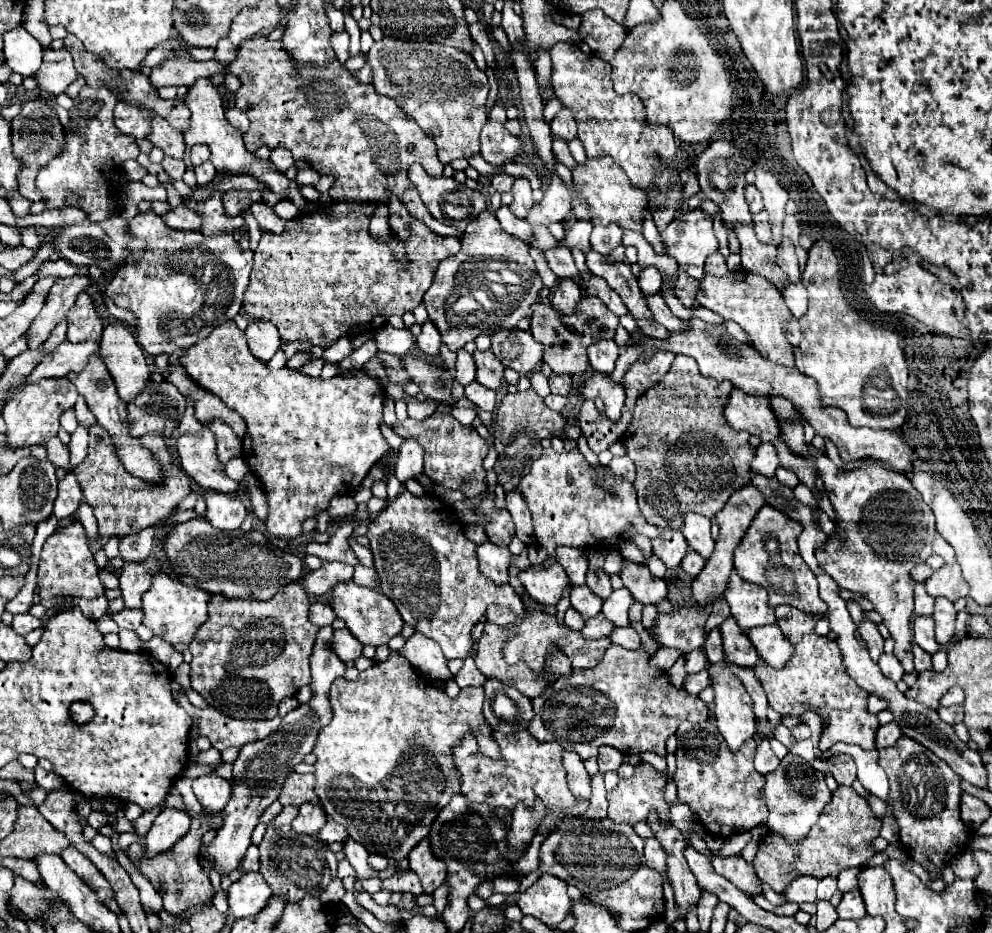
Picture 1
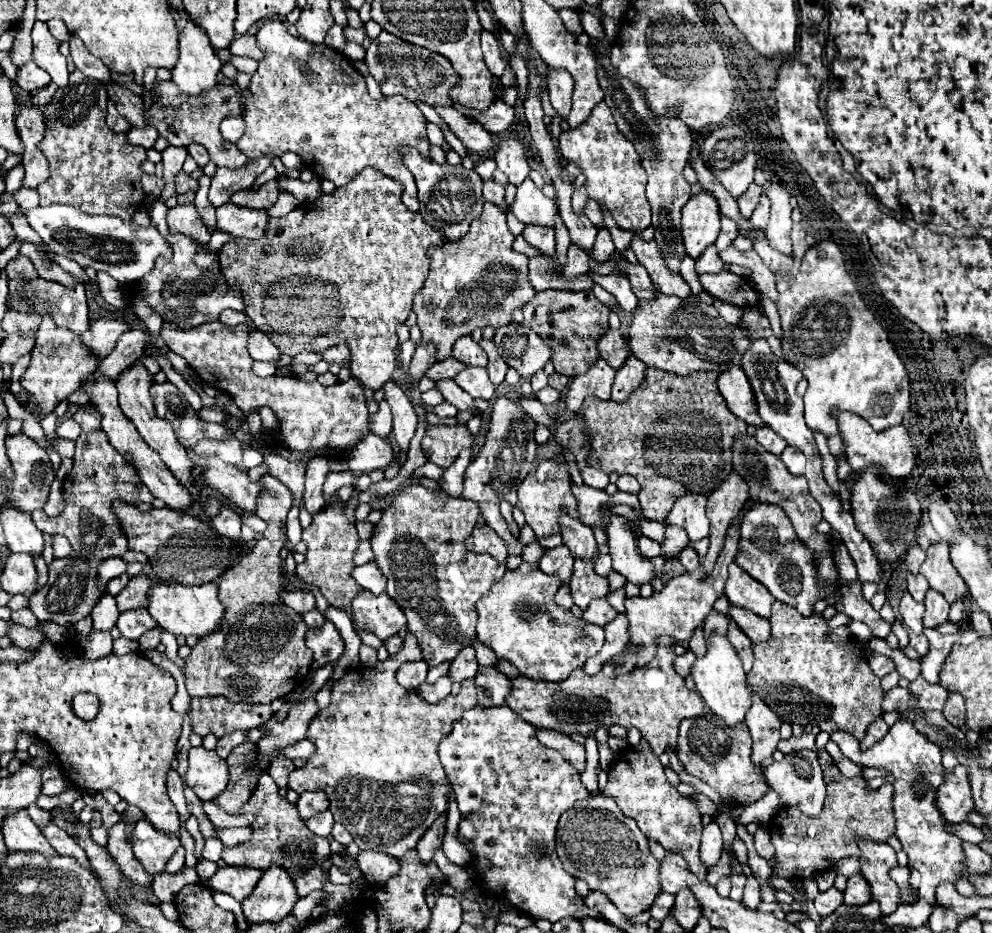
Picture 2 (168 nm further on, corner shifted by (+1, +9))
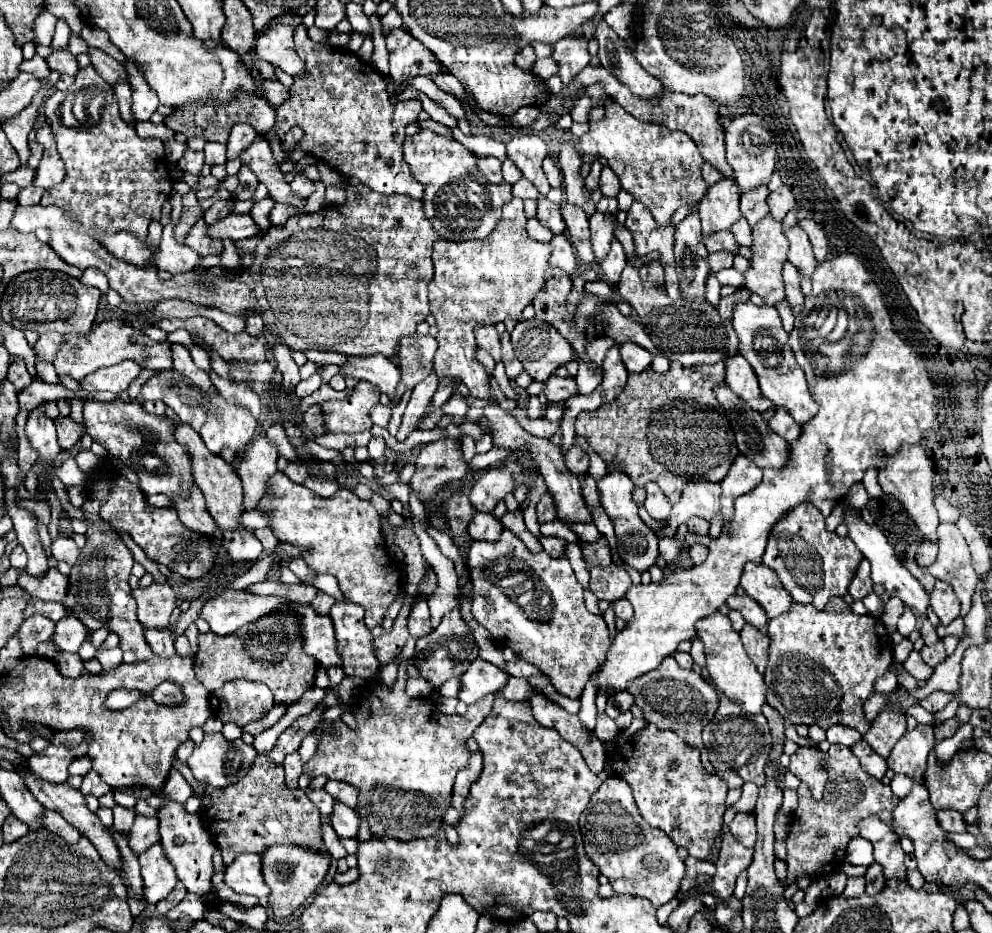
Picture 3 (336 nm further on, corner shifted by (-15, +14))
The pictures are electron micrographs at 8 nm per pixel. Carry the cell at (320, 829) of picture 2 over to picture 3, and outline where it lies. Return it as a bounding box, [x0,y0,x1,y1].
[306,790,334,822]

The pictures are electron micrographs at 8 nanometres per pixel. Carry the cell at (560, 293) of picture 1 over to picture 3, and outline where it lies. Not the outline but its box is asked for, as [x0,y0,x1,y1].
[590,212,616,264]

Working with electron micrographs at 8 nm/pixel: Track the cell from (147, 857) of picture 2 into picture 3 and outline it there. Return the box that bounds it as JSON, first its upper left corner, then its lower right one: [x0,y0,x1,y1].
[140,842,178,904]

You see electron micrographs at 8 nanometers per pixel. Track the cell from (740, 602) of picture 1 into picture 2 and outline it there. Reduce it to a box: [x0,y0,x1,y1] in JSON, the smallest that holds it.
[726,563,774,619]

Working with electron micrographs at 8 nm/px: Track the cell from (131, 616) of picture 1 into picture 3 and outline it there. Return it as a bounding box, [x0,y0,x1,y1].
[144,628,176,658]

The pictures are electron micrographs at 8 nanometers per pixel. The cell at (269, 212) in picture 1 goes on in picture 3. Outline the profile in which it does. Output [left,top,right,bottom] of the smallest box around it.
[208,214,260,240]

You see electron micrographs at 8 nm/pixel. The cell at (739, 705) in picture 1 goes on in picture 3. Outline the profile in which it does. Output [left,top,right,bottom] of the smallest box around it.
[698,612,766,714]

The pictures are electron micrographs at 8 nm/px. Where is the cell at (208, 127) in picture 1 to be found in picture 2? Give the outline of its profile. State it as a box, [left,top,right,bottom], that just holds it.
[172,13,222,95]

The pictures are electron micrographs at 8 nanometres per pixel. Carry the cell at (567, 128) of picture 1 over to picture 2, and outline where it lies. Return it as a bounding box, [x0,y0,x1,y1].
[548,67,574,117]

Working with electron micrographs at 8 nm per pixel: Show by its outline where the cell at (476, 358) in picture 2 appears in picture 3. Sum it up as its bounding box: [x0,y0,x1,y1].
[474,326,500,362]

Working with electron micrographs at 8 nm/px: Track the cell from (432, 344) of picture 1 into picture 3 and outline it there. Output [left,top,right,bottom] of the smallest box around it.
[396,370,438,440]

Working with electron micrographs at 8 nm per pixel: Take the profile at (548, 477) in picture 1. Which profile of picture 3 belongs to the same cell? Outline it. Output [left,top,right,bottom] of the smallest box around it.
[536,492,556,522]

